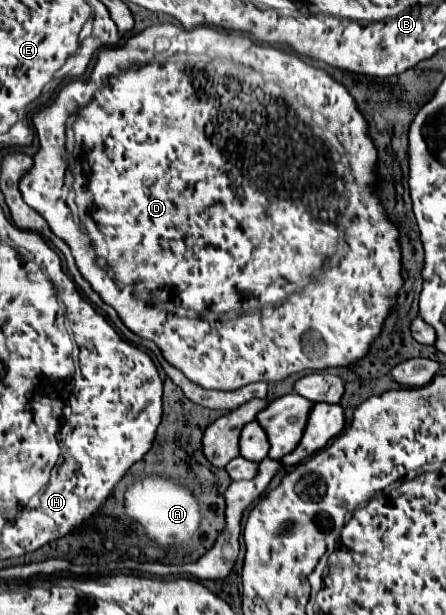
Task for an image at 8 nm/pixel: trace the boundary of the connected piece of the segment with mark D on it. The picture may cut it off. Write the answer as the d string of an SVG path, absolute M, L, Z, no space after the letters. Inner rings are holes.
M158 23L158 25L150 25L146 27L144 31L132 35L126 39L124 47L108 47L108 49L102 49L98 53L98 59L96 59L96 65L94 65L94 71L88 79L76 79L76 81L70 81L58 95L56 95L56 101L52 101L50 105L42 107L38 113L34 113L32 117L32 123L34 123L34 129L36 129L36 135L38 135L38 153L34 155L34 163L32 167L20 177L20 193L24 197L24 201L34 209L38 211L46 223L50 225L52 233L60 239L66 241L66 245L70 247L74 259L76 259L76 267L80 269L80 273L84 275L84 279L92 285L92 289L102 297L104 303L108 303L110 307L114 307L122 319L122 323L132 331L136 333L138 337L144 337L144 339L150 339L158 345L158 349L162 351L164 359L180 369L192 383L204 387L204 389L220 389L220 391L226 391L226 389L238 389L238 387L244 387L248 383L256 383L256 381L282 381L282 379L288 379L290 375L294 373L302 373L302 371L322 371L322 369L328 369L328 367L346 367L346 365L352 365L356 363L358 359L362 359L364 355L368 355L372 343L380 337L382 333L382 327L384 327L384 321L388 319L388 315L392 313L392 307L396 305L396 297L398 297L398 291L404 287L404 275L402 275L402 249L400 249L400 231L398 227L390 221L378 193L376 193L376 181L378 181L378 175L376 175L376 165L378 165L378 149L370 137L370 125L368 121L364 119L364 115L360 113L354 97L348 93L348 89L338 83L330 73L326 73L324 69L318 69L318 67L312 67L308 63L304 63L302 59L296 59L296 53L288 53L288 51L282 51L282 49L276 49L276 47L270 47L270 45L262 45L262 43L254 43L250 37L246 35L238 35L238 33L230 33L230 31L216 31L212 27L198 27L194 31L186 31L178 25L172 25L172 23ZM192 55L206 55L208 59L204 61L202 67L198 67L198 71L192 73ZM76 111L76 121L72 123L72 131L74 131L74 143L76 143L76 149L74 149L74 157L78 159L74 163L74 169L72 169L72 175L74 175L74 181L72 181L72 187L66 184L64 178L64 171L68 167L66 163L66 149L64 149L64 129L66 129L66 121L68 121L68 115L72 115ZM318 115L324 117L324 123L320 125L316 119ZM330 133L334 133L334 137L338 141L332 141L330 139ZM332 145L342 145L346 157L348 157L348 165L342 163L342 155L338 151L338 147L332 147ZM70 191L74 191L76 195L76 205L78 205L78 213L80 213L80 225L74 223L72 219L72 213L70 209L66 207L66 198ZM100 259L106 261L106 265L110 267L112 273L108 273L108 269L102 269L100 267Z

